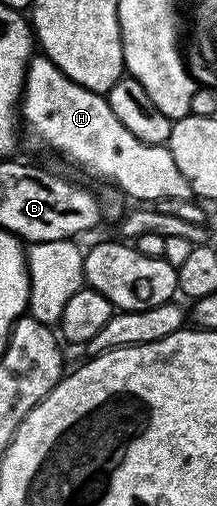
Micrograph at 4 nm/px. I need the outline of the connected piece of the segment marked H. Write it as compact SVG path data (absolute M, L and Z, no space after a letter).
M42 54L32 55L31 63L27 66L27 78L23 82L23 95L21 97L21 120L27 123L31 132L36 132L55 152L60 152L67 160L80 164L87 172L100 176L103 180L112 180L121 191L135 202L154 202L165 198L192 199L193 193L185 174L177 170L177 162L173 162L173 154L166 146L161 144L146 144L141 138L133 138L125 126L121 126L117 114L109 110L106 95L85 90L77 82L73 82L60 70L48 56Z

